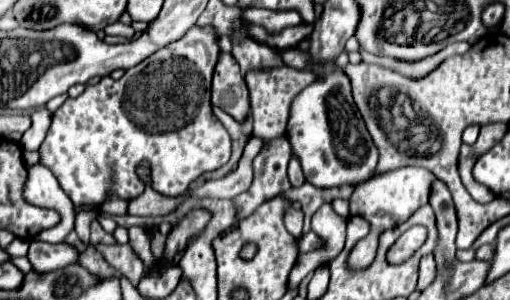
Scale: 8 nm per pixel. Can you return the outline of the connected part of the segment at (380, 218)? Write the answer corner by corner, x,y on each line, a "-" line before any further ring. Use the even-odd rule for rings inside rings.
399,167
399,169
387,171
387,173
375,175
369,181
365,181
365,185
359,185
357,189
353,189
353,195
349,197
349,215
359,215
365,221
369,221
371,231
351,251
351,255
349,255
351,269
365,269
367,265
371,265
371,261
375,259
379,235
387,229
395,229
401,223
405,223
409,219
409,215
413,215
421,205
425,205
429,201
429,189
431,189
433,179
435,177
427,169

